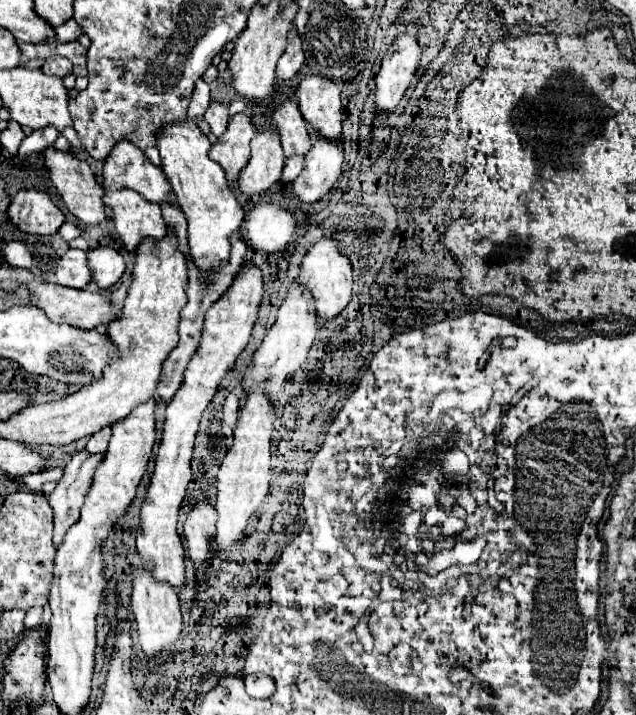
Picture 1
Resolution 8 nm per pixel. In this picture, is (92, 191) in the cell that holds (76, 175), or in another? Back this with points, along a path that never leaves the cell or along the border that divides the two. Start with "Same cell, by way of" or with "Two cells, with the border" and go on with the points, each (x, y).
Same cell, by way of (83, 185)

